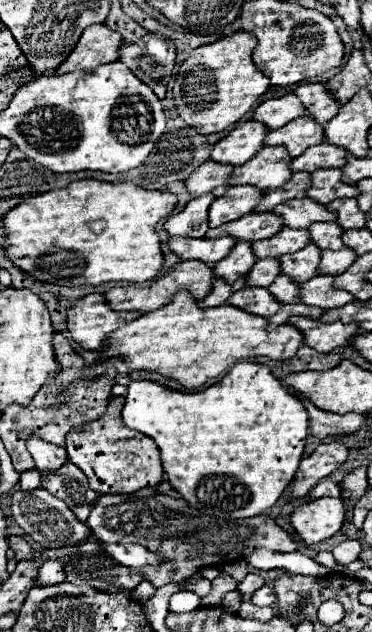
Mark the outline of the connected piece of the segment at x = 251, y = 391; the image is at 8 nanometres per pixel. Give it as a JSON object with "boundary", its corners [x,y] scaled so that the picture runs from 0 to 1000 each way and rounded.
{"boundary":[[[642,573],[594,604],[535,620],[470,620],[401,601],[352,604],[331,668],[417,696],[449,759],[519,804],[546,810],[610,807],[632,810],[637,820],[669,820],[728,804],[788,759],[815,725],[831,655],[804,627],[782,623],[718,576]]]}

